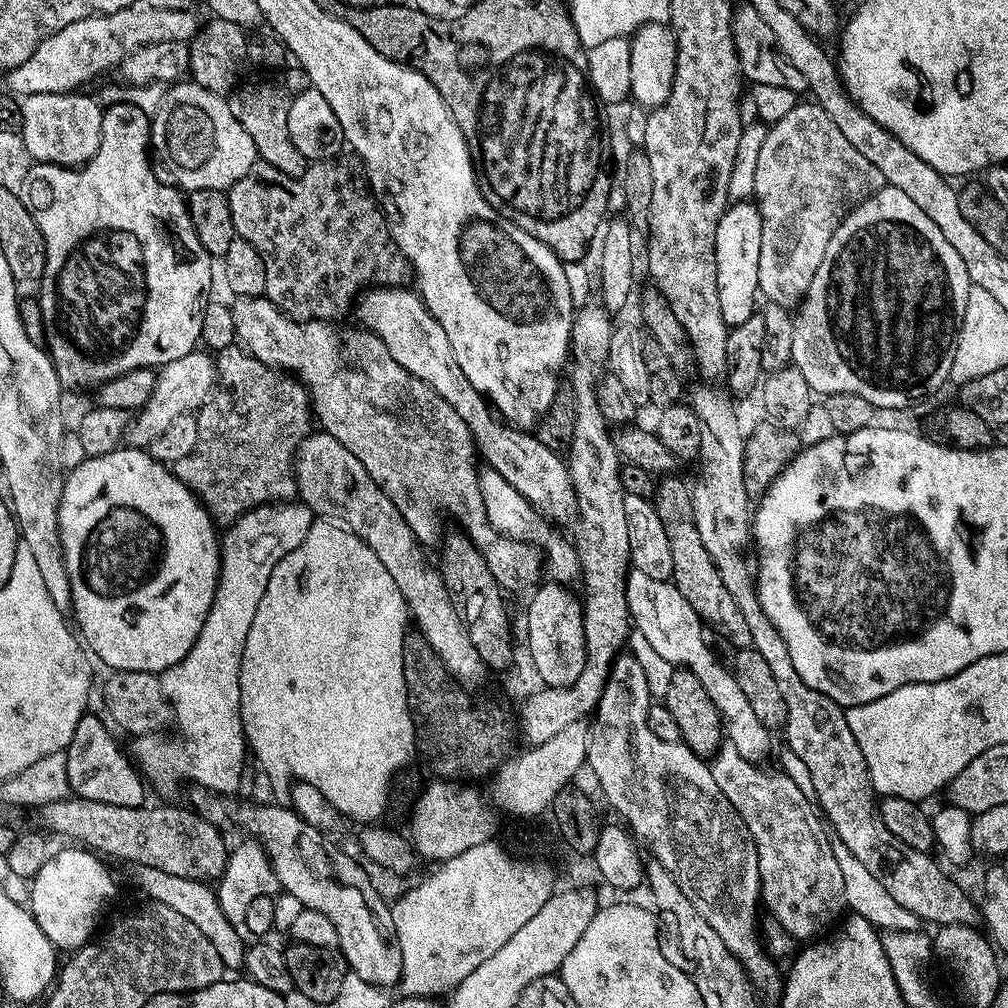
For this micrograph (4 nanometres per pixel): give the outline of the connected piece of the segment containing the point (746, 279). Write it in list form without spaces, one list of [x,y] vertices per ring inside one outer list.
[[[745,202],[742,204],[732,204],[724,211],[723,218],[718,222],[718,230],[716,231],[716,273],[718,274],[718,306],[722,306],[722,318],[730,326],[735,326],[746,322],[746,318],[750,318],[757,311],[756,296],[758,300],[758,293],[760,292],[760,283],[758,282],[758,254],[762,246],[762,214],[759,207],[755,203]]]

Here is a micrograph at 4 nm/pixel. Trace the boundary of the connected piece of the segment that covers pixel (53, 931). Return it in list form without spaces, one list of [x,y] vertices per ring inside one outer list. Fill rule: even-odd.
[[[68,846],[61,852],[53,851],[45,865],[38,870],[30,881],[30,911],[38,922],[42,934],[51,942],[53,948],[64,954],[71,954],[77,948],[93,939],[92,931],[104,912],[104,907],[116,896],[116,880],[107,868],[105,861],[97,853],[84,846]]]

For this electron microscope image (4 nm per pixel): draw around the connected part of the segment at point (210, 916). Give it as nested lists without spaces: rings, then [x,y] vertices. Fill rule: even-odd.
[[[137,867],[136,884],[145,892],[145,897],[151,898],[155,903],[170,906],[170,910],[178,910],[182,918],[187,918],[210,938],[210,946],[218,950],[218,958],[222,958],[225,969],[239,969],[244,962],[246,951],[246,940],[240,937],[241,929],[230,922],[219,905],[219,898],[216,896],[216,888],[211,883],[202,880],[191,880],[190,878],[178,878],[174,874],[166,874],[157,868]]]

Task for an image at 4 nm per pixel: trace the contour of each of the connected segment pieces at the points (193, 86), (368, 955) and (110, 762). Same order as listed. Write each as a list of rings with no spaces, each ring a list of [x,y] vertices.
[[[176,82],[165,91],[161,104],[158,105],[156,112],[150,116],[150,163],[152,172],[158,177],[163,184],[170,184],[173,188],[183,190],[185,193],[194,190],[206,190],[207,188],[219,188],[221,190],[231,189],[234,182],[238,182],[238,178],[242,178],[250,170],[250,166],[254,166],[257,162],[256,147],[254,146],[254,138],[250,138],[250,134],[246,134],[246,130],[242,130],[242,122],[238,122],[238,118],[234,118],[234,114],[230,114],[230,106],[227,99],[223,95],[206,90],[202,86],[198,86],[195,82]]]
[[[246,802],[236,810],[237,820],[249,831],[249,835],[260,839],[266,849],[268,859],[284,892],[293,894],[302,902],[304,908],[317,910],[330,919],[338,933],[339,949],[347,959],[349,969],[370,982],[383,988],[395,987],[401,978],[402,952],[400,942],[395,935],[394,916],[391,905],[374,890],[373,884],[366,878],[358,866],[357,860],[342,852],[330,839],[329,835],[310,826],[291,807],[282,804],[256,804]]]
[[[85,714],[80,719],[78,730],[66,749],[66,775],[70,778],[71,795],[82,800],[106,802],[110,806],[145,807],[146,781],[143,775],[130,759],[129,753],[120,752],[115,738],[112,737],[113,729],[92,715]]]

